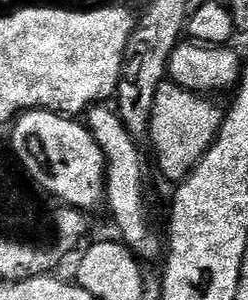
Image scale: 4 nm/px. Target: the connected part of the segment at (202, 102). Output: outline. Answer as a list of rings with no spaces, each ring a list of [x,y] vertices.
[[[165,81],[154,97],[152,120],[148,126],[147,138],[152,139],[156,150],[156,163],[168,179],[183,181],[202,161],[212,147],[220,127],[224,124],[225,108],[211,103],[203,94],[187,91],[171,81]]]

